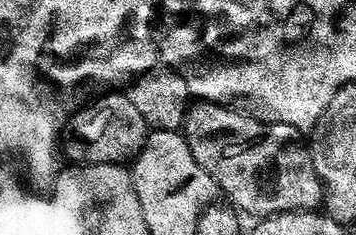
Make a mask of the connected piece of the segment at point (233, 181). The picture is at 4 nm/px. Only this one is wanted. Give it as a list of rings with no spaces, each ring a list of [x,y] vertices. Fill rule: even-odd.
[[[195,101],[187,108],[181,134],[189,145],[191,159],[213,177],[216,188],[227,194],[226,202],[244,216],[266,217],[280,215],[283,211],[313,211],[322,204],[323,183],[315,172],[308,144],[299,140],[302,139],[301,133],[293,125],[265,123],[246,110],[226,103]]]

